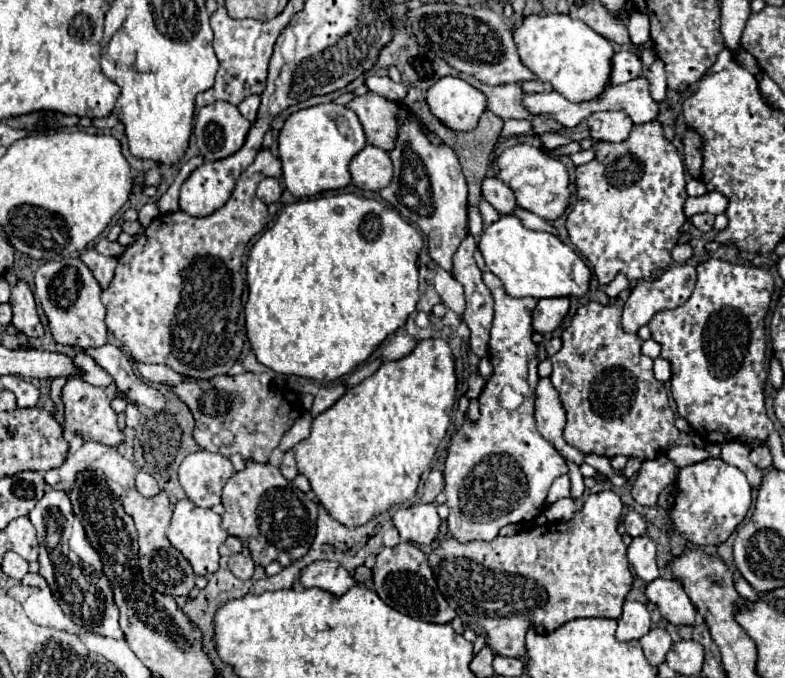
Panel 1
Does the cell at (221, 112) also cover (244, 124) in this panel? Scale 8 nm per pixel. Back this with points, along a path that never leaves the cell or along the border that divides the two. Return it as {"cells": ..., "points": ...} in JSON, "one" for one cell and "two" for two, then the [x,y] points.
{"cells":"one","points":[[226,121]]}

